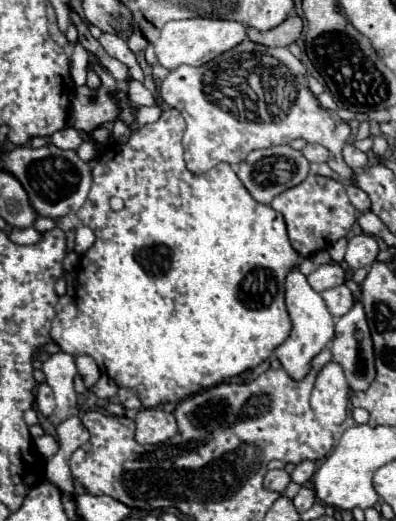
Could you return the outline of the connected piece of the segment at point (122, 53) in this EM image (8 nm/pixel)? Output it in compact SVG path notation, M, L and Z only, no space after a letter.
M102 33L102 37L100 37L98 41L100 41L100 45L106 49L108 55L112 55L112 57L116 57L118 61L122 61L124 65L128 65L132 79L144 83L144 73L142 73L142 69L140 69L140 65L138 65L138 61L136 61L136 55L130 51L130 47L126 45L124 39L120 39L118 35Z

